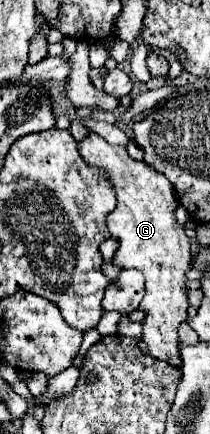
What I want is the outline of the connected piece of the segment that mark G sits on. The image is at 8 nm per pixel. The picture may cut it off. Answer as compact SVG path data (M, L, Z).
M90 133L90 137L80 141L78 145L88 165L102 167L116 187L118 205L108 215L108 231L110 235L118 237L118 251L112 263L120 269L138 269L144 275L146 291L140 309L146 313L146 319L142 323L142 339L146 341L152 357L180 369L180 347L176 329L188 319L186 271L192 269L192 255L184 227L178 225L174 219L178 201L172 183L162 173L156 173L150 165L134 161L124 147L110 145L96 133Z

